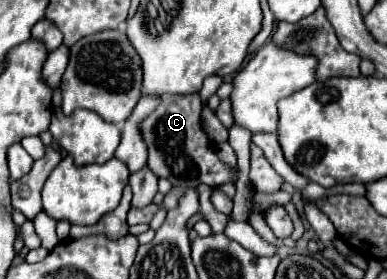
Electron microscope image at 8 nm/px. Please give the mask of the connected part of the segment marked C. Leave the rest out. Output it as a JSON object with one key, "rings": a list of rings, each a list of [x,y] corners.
{"rings":[[[199,95],[167,97],[139,125],[141,137],[149,151],[147,167],[157,177],[165,177],[179,187],[195,187],[201,183],[209,187],[219,187],[225,183],[233,183],[233,173],[237,171],[235,167],[219,161],[213,143],[201,127],[201,109],[203,105]]]}

